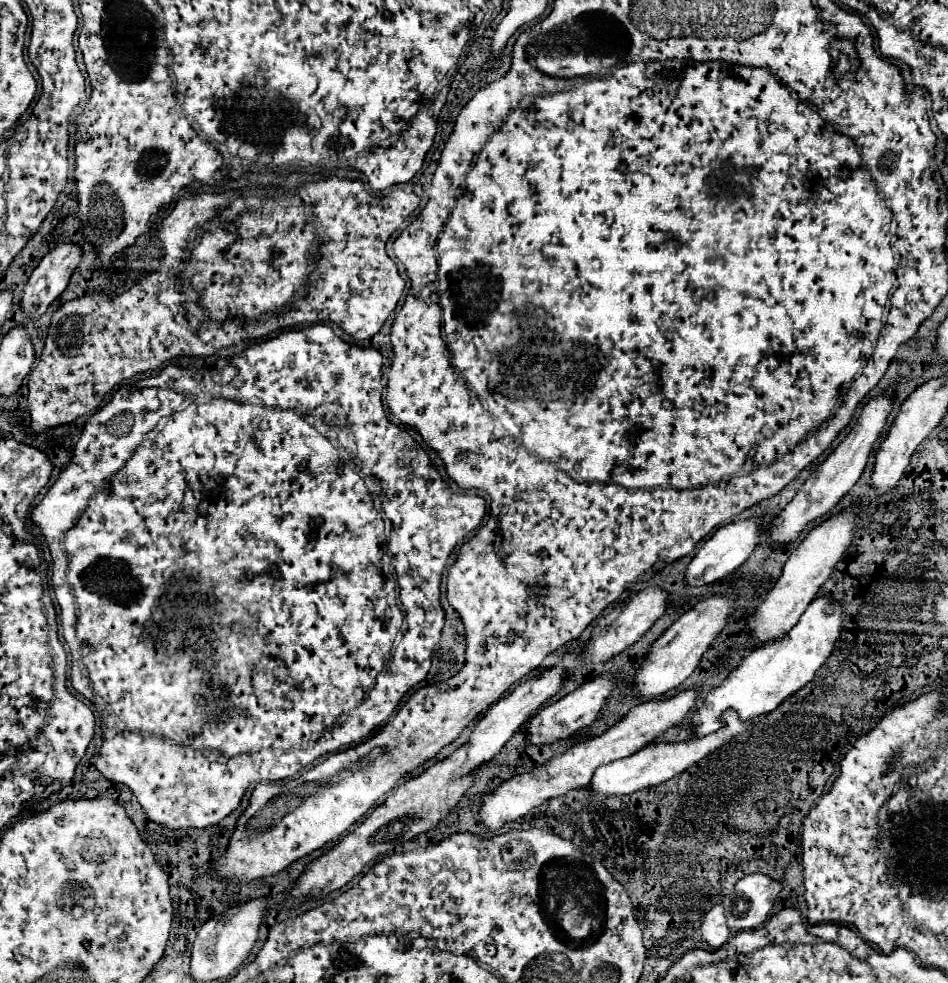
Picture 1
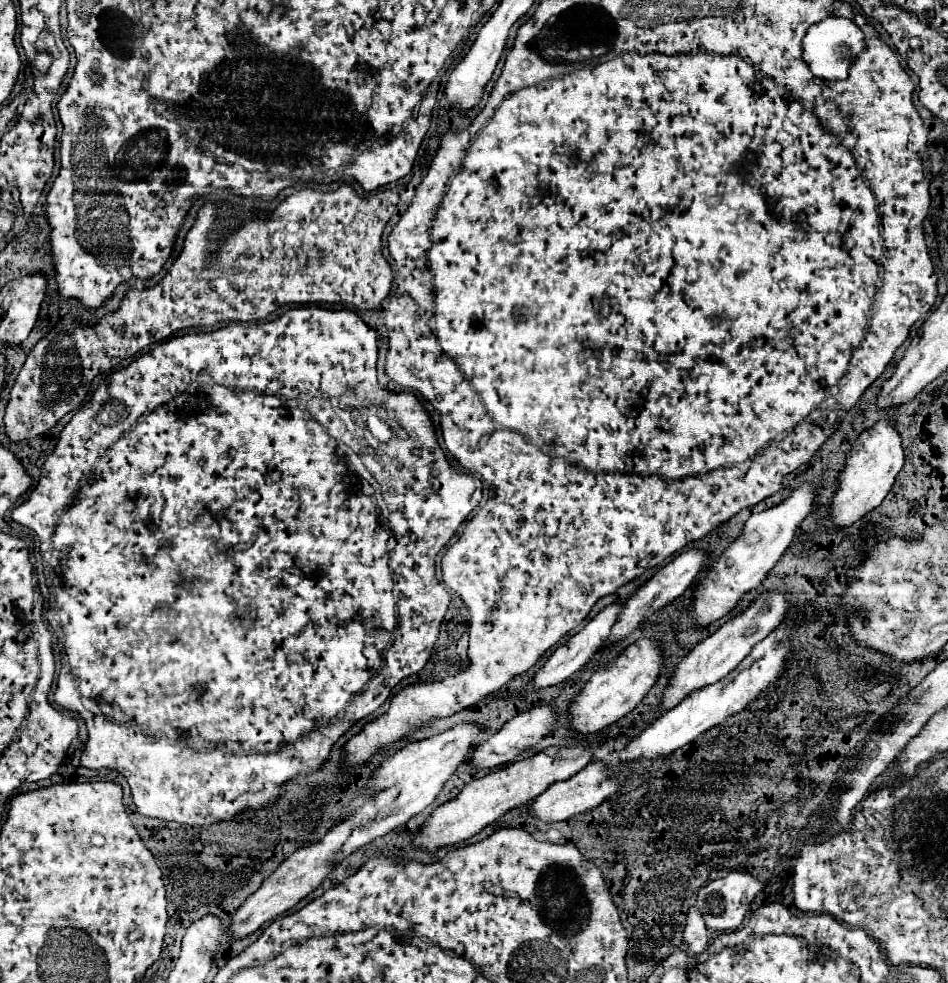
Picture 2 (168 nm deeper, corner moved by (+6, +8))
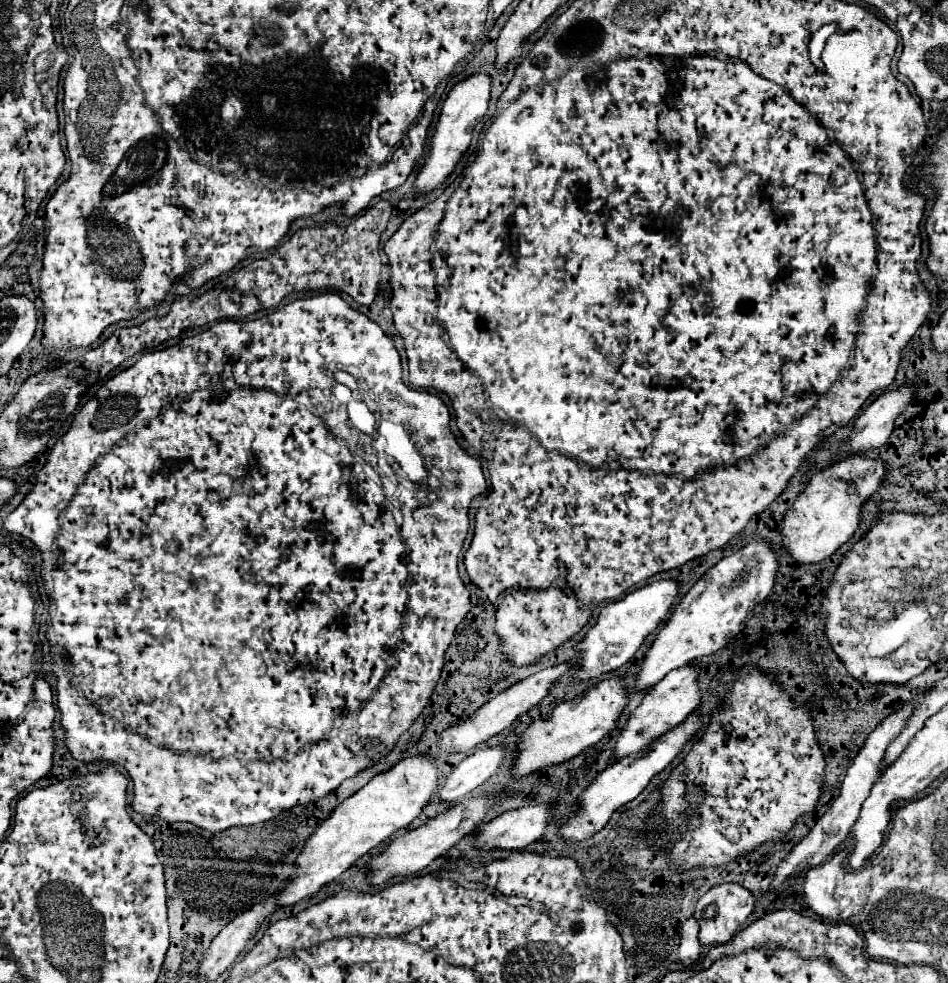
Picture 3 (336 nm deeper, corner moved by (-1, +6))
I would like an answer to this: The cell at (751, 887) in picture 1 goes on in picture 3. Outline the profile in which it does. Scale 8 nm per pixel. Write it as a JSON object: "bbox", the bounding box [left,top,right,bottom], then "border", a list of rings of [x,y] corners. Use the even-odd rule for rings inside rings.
{"bbox":[693,883,755,945],"border":[[[721,883],[721,885],[709,889],[697,901],[697,907],[693,913],[693,917],[699,921],[699,927],[701,927],[701,931],[699,931],[701,945],[721,945],[721,943],[727,943],[729,939],[733,939],[733,935],[743,927],[743,923],[751,915],[753,903],[755,903],[753,895],[737,883]]]}

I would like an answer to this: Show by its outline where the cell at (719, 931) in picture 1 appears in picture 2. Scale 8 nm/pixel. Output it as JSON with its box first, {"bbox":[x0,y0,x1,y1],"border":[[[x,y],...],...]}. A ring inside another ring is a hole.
{"bbox":[684,907,710,955],"border":[[[692,907],[688,911],[688,919],[686,919],[686,927],[684,927],[684,943],[688,945],[688,951],[692,955],[700,955],[710,943],[710,931],[706,929],[704,917],[702,917],[700,909],[696,909],[696,907]]]}

